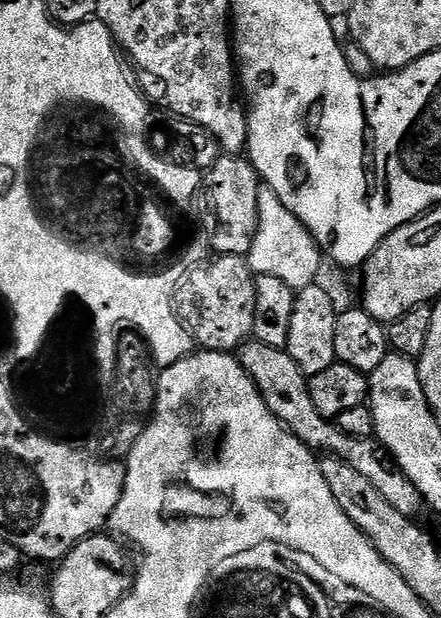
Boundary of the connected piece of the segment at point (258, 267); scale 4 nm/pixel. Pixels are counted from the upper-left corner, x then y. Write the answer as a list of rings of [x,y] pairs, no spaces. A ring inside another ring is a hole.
[[[259,187],[256,206],[258,225],[248,257],[250,271],[255,277],[280,278],[280,282],[295,290],[315,283],[319,279],[318,271],[322,268],[324,253],[312,238],[308,226],[304,226],[304,222],[300,222],[300,218],[296,218],[296,214],[292,214],[292,210],[288,210],[288,206],[284,206],[284,202],[280,202],[280,198],[276,198],[274,191],[268,187]]]

